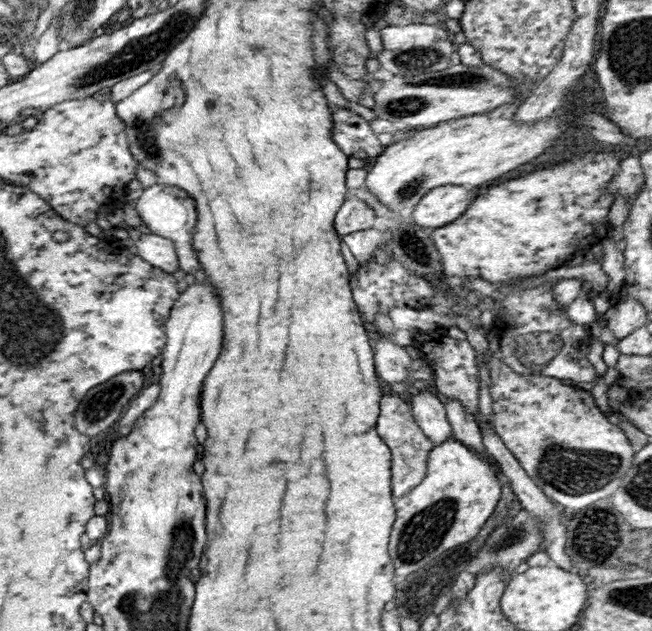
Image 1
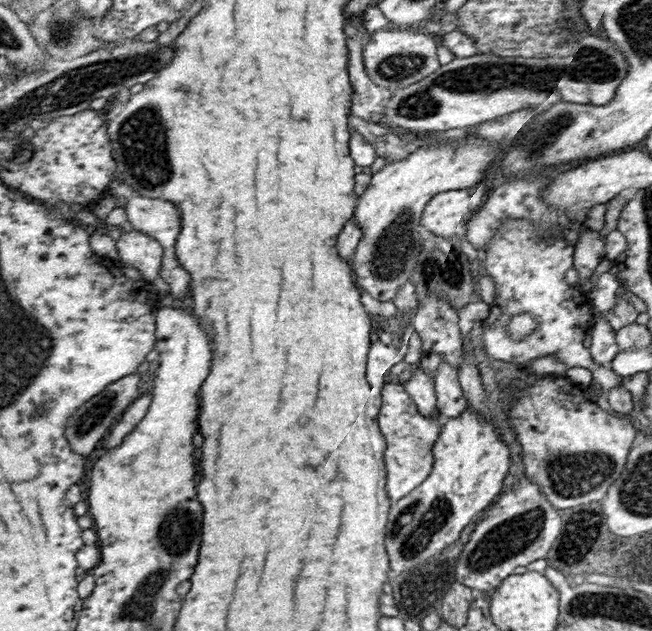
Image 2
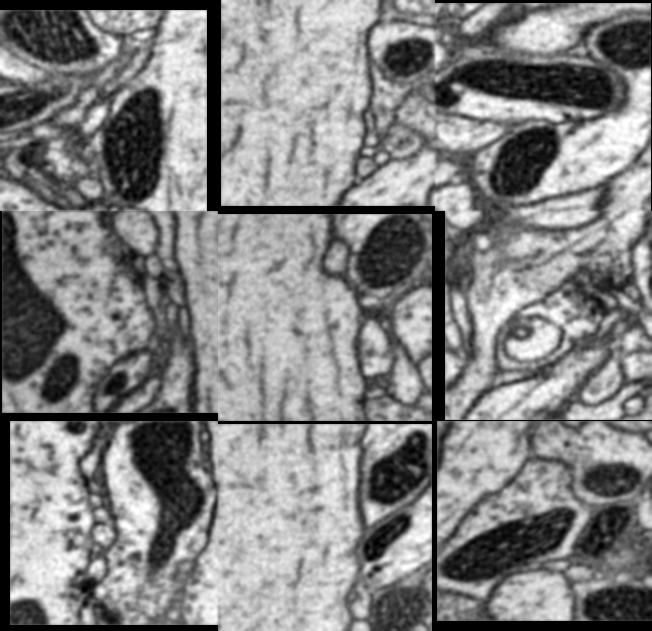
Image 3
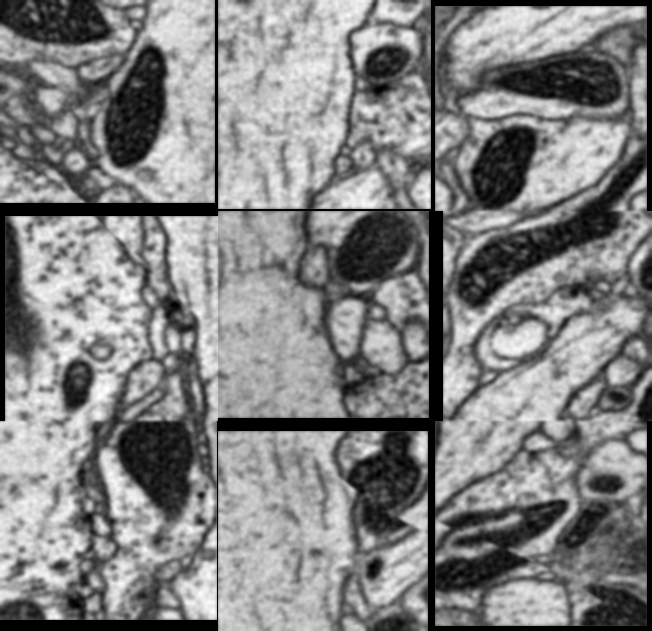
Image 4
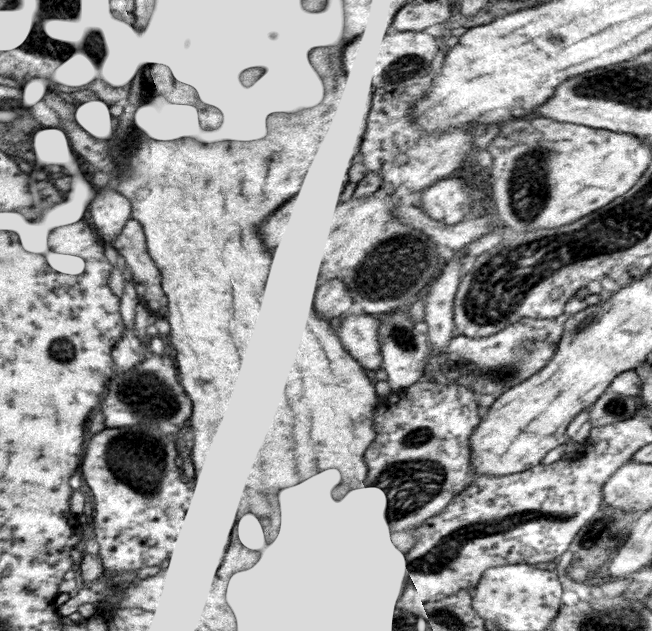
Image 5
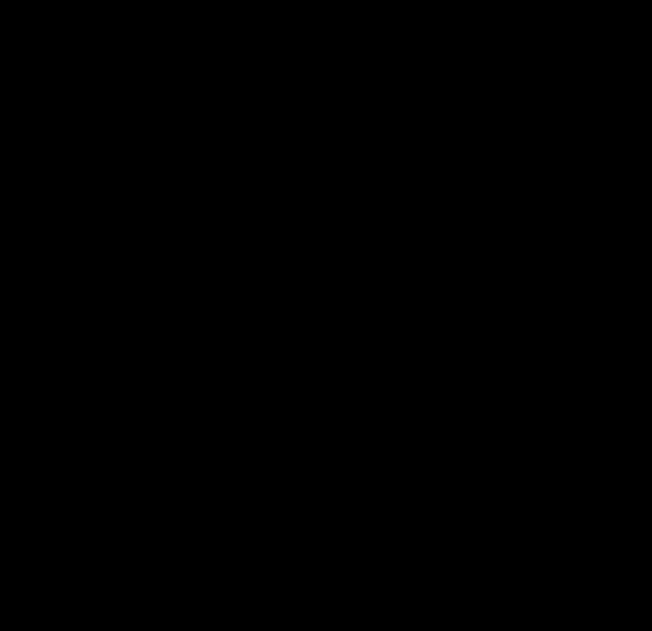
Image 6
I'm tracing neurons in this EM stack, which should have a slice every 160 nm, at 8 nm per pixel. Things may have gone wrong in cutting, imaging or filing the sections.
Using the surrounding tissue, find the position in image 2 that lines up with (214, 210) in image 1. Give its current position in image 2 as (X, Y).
(211, 214)

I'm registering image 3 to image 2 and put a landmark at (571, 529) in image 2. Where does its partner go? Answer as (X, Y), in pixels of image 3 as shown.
(593, 528)

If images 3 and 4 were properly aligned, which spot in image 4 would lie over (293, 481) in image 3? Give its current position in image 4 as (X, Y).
(299, 496)

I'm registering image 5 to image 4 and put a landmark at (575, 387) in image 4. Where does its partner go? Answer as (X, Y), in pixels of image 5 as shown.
(581, 393)

